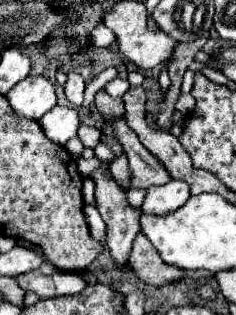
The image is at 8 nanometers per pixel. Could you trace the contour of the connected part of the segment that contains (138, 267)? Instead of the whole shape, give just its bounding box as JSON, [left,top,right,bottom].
[127,233,183,287]

